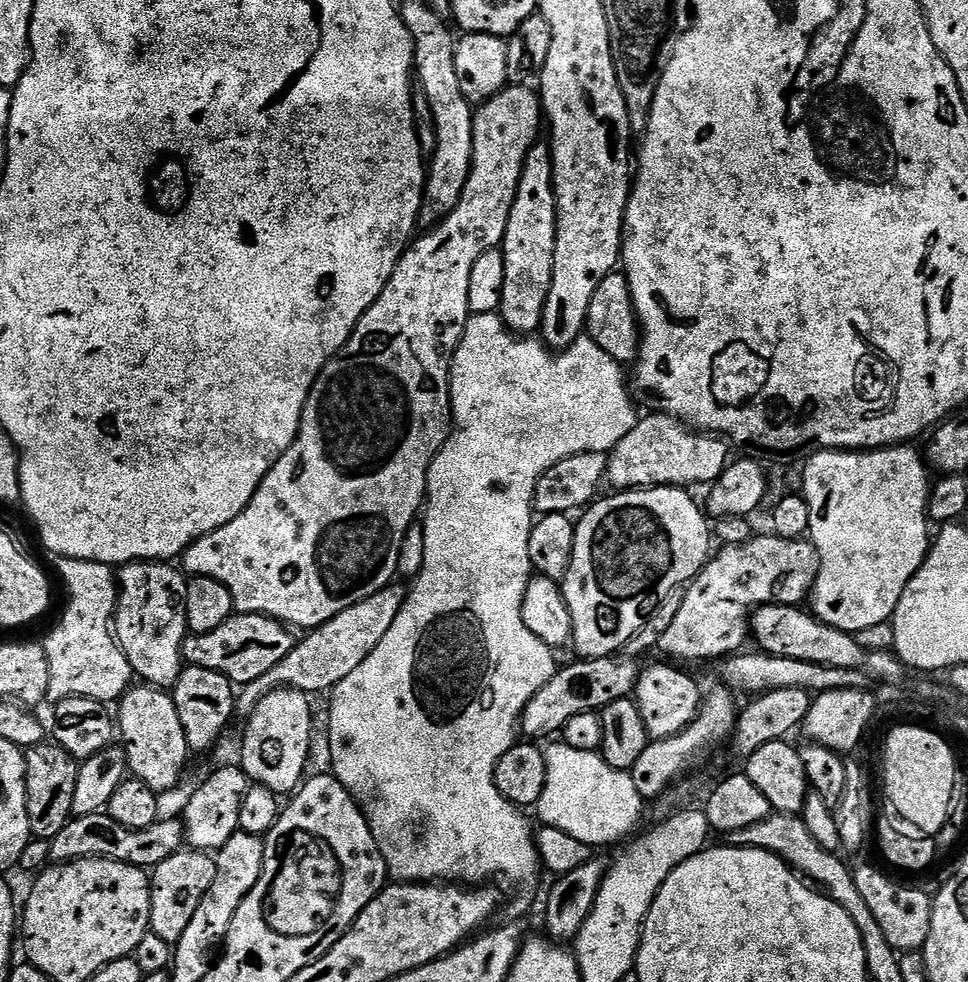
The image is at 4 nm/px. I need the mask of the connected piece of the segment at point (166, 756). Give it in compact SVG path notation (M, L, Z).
M151 686L129 687L120 697L118 707L118 736L122 741L124 756L128 759L129 773L141 780L157 794L168 792L180 780L184 763L190 759L186 734L178 722L178 710L165 689Z

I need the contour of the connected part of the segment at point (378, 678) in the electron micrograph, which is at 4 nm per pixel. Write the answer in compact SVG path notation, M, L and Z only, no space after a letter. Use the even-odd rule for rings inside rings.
M478 312L468 317L466 330L462 334L460 345L456 347L456 353L452 359L452 434L442 446L440 453L434 458L434 462L428 471L428 494L426 507L422 512L424 537L426 538L426 562L422 566L420 575L415 577L413 584L416 585L410 588L410 591L405 595L402 610L398 610L398 618L394 618L394 623L390 626L390 630L386 630L382 642L378 642L378 646L374 646L374 654L370 654L370 658L366 658L366 662L362 662L362 666L358 666L358 670L354 670L354 674L350 674L347 678L342 678L342 682L338 682L338 686L333 688L330 693L332 701L328 704L328 748L332 751L331 775L336 776L338 782L342 782L342 786L346 786L346 790L351 792L362 805L368 817L368 825L372 827L374 838L380 844L384 861L388 863L388 875L393 881L459 882L464 886L476 886L481 882L491 881L488 880L491 876L505 876L506 879L513 880L516 884L532 884L536 880L536 875L542 872L540 852L536 849L534 828L528 825L528 820L524 817L527 815L521 809L506 798L502 798L502 794L494 782L494 770L498 766L498 758L502 758L502 754L506 754L506 750L510 750L513 744L517 743L518 725L524 707L530 702L530 698L534 698L534 694L538 694L538 690L542 690L542 686L546 686L546 682L550 682L550 678L558 670L558 663L556 664L555 658L552 657L555 656L553 649L544 644L542 638L530 634L530 629L527 628L526 622L522 622L522 598L526 594L526 586L534 575L534 569L530 562L530 534L534 523L534 509L532 507L534 486L536 485L536 480L542 478L542 474L546 474L546 470L550 470L550 466L554 466L554 462L562 462L562 458L570 458L579 452L603 452L607 454L611 452L614 446L618 446L618 442L622 442L622 438L626 438L626 434L630 434L630 430L634 430L638 419L638 411L636 412L631 398L628 397L628 388L624 385L624 376L620 372L623 372L621 365L617 364L614 358L610 358L610 354L606 354L606 350L602 350L602 346L598 346L587 338L575 340L565 352L553 354L548 345L539 339L521 338L517 333L511 332L504 325L504 319L495 312Z

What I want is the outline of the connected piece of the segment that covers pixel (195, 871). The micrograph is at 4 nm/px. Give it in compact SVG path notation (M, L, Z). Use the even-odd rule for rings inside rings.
M199 850L175 852L170 854L170 858L166 858L166 862L151 869L150 931L162 938L163 942L175 946L178 938L182 938L187 924L194 919L194 913L198 911L202 898L206 898L206 890L214 886L215 873L215 855Z

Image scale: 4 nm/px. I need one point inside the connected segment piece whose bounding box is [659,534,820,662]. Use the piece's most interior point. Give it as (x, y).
(714, 619)

